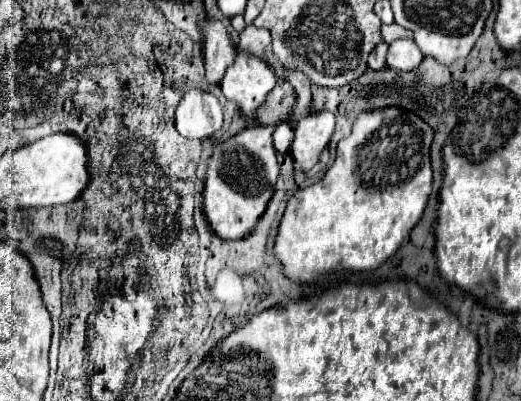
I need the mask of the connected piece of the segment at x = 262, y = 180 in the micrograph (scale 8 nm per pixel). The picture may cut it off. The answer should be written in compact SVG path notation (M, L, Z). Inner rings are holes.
M250 126L216 146L208 160L204 180L204 214L222 240L246 238L264 214L278 180L276 150L272 146L274 126Z

